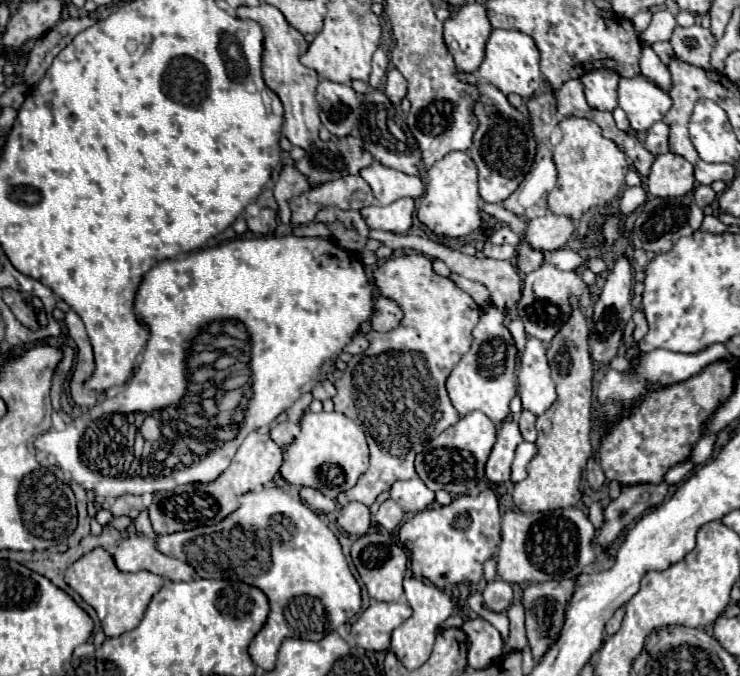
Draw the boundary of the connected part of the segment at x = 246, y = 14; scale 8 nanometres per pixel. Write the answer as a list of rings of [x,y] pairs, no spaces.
[[[258,4],[258,6],[240,6],[234,10],[234,16],[240,18],[240,20],[254,20],[262,26],[264,30],[264,54],[262,54],[262,74],[264,74],[264,82],[266,86],[278,94],[282,106],[284,106],[284,124],[282,124],[282,134],[294,144],[294,146],[300,146],[300,148],[308,148],[316,138],[318,138],[318,130],[320,130],[320,118],[318,118],[318,102],[314,98],[316,94],[316,86],[318,86],[318,74],[306,66],[300,64],[300,56],[308,50],[308,42],[304,40],[304,36],[292,28],[286,20],[284,20],[284,14],[270,6],[270,4]]]

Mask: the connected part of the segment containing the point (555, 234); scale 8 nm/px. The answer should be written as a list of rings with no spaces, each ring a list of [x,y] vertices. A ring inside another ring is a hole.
[[[550,212],[542,218],[534,218],[528,222],[526,242],[532,248],[554,252],[558,248],[564,248],[572,238],[574,238],[574,224],[572,220],[568,220],[568,216],[556,216]]]

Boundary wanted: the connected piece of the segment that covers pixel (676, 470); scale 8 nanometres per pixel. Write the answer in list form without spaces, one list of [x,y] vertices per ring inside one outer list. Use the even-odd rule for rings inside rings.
[[[684,460],[684,462],[680,462],[680,464],[676,464],[676,466],[672,466],[670,470],[668,470],[668,474],[666,474],[666,482],[668,484],[676,484],[676,482],[680,482],[688,472],[692,472],[692,468],[694,468],[694,464],[690,462],[690,460]]]

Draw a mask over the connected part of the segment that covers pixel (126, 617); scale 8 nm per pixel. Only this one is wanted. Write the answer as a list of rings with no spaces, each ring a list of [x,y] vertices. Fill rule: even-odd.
[[[100,546],[90,550],[82,558],[78,558],[74,564],[70,564],[64,580],[98,612],[104,634],[108,638],[134,630],[140,624],[144,610],[146,610],[148,602],[152,600],[152,594],[156,594],[164,586],[164,578],[156,576],[152,572],[140,570],[134,574],[126,574],[126,572],[118,570],[112,554]]]

